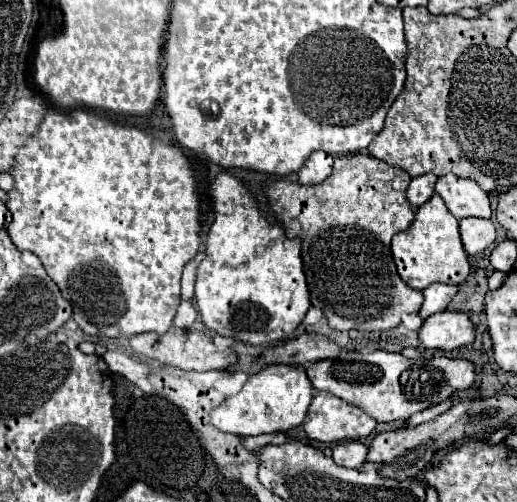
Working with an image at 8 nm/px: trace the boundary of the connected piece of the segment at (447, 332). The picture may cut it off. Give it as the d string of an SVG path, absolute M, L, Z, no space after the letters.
M442 311L424 319L418 339L426 349L452 351L474 341L474 325L464 313Z

